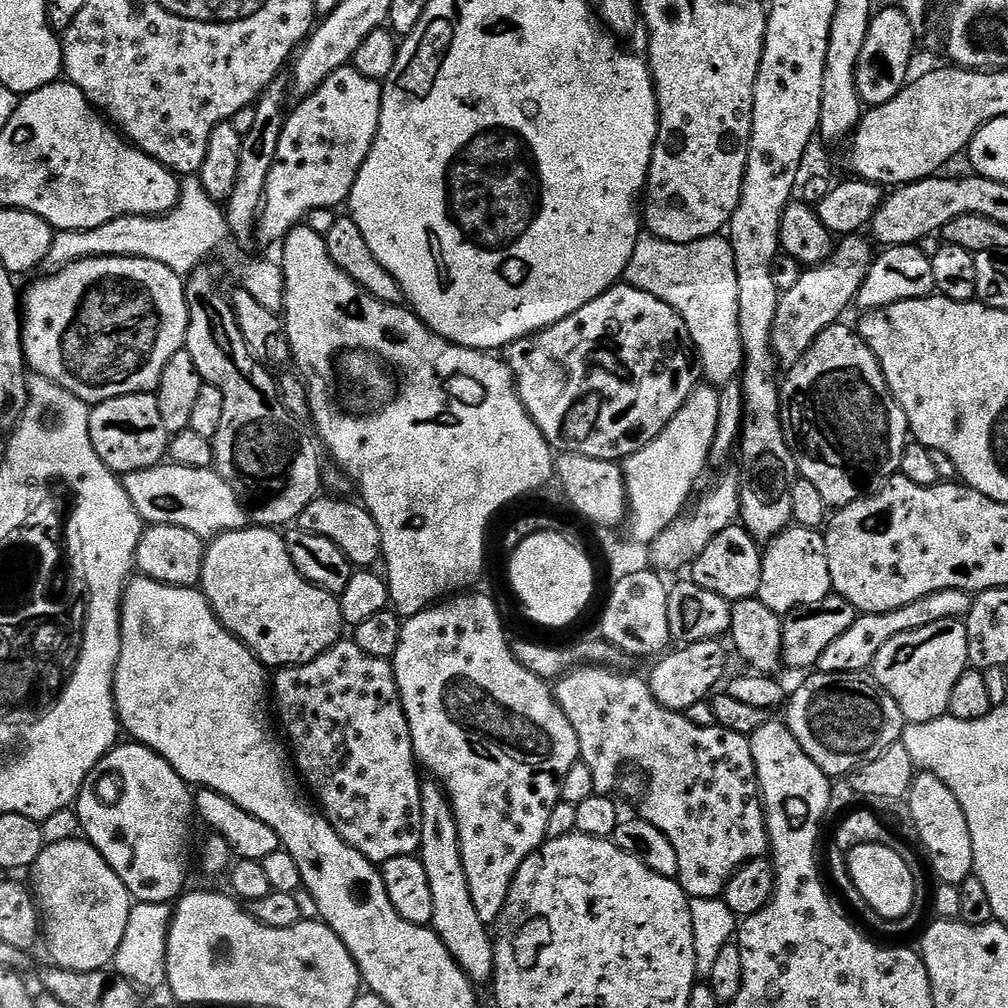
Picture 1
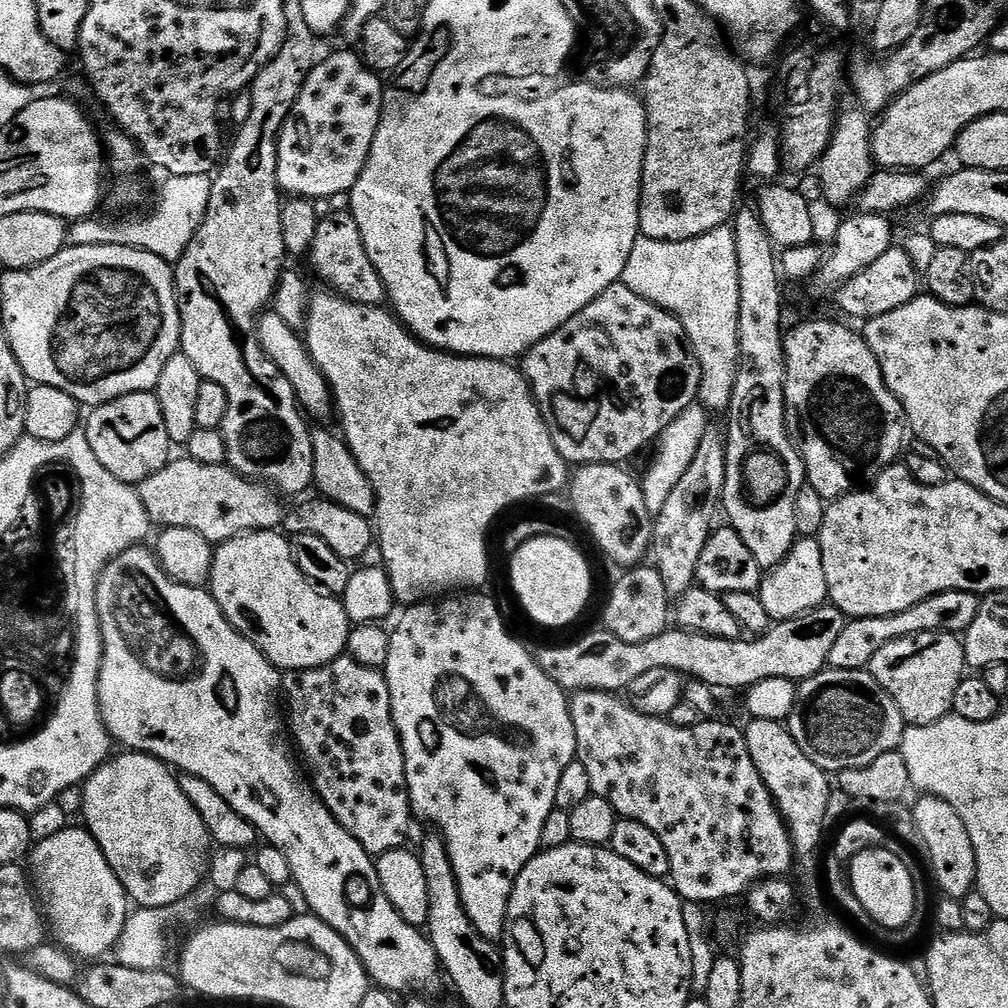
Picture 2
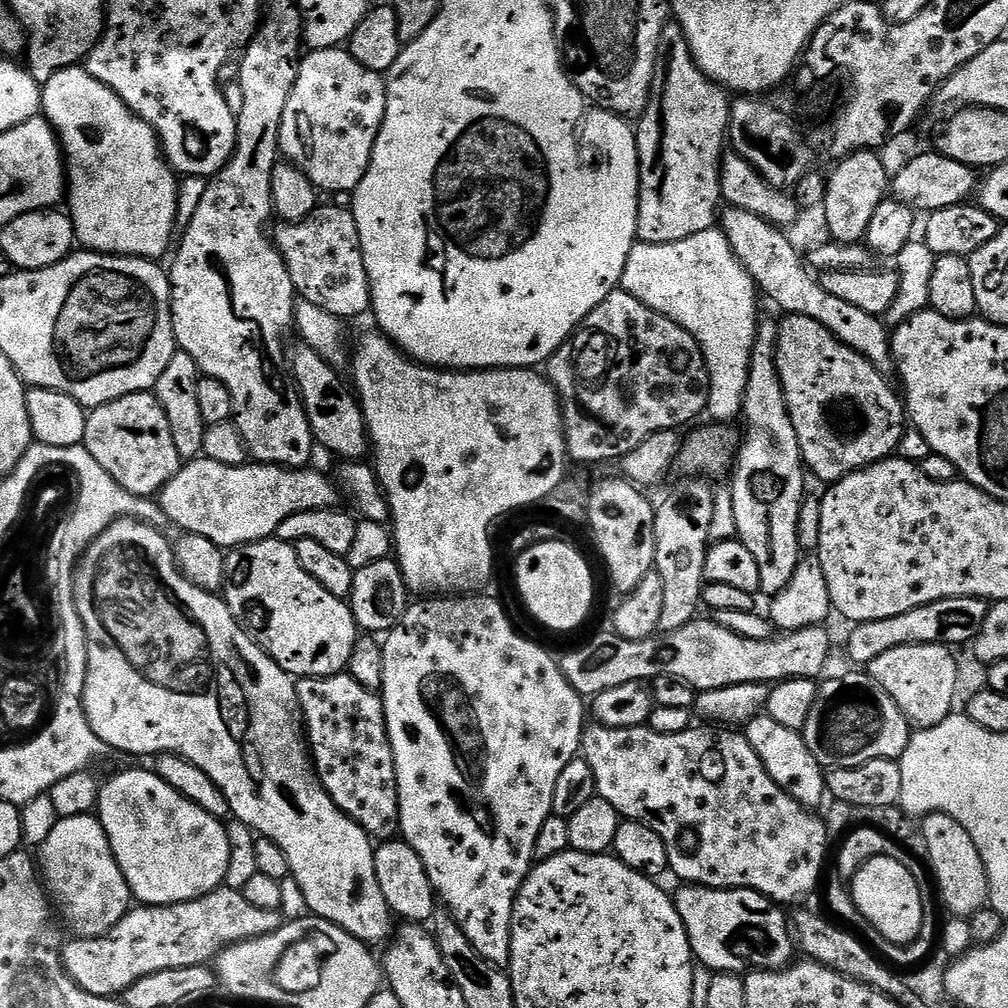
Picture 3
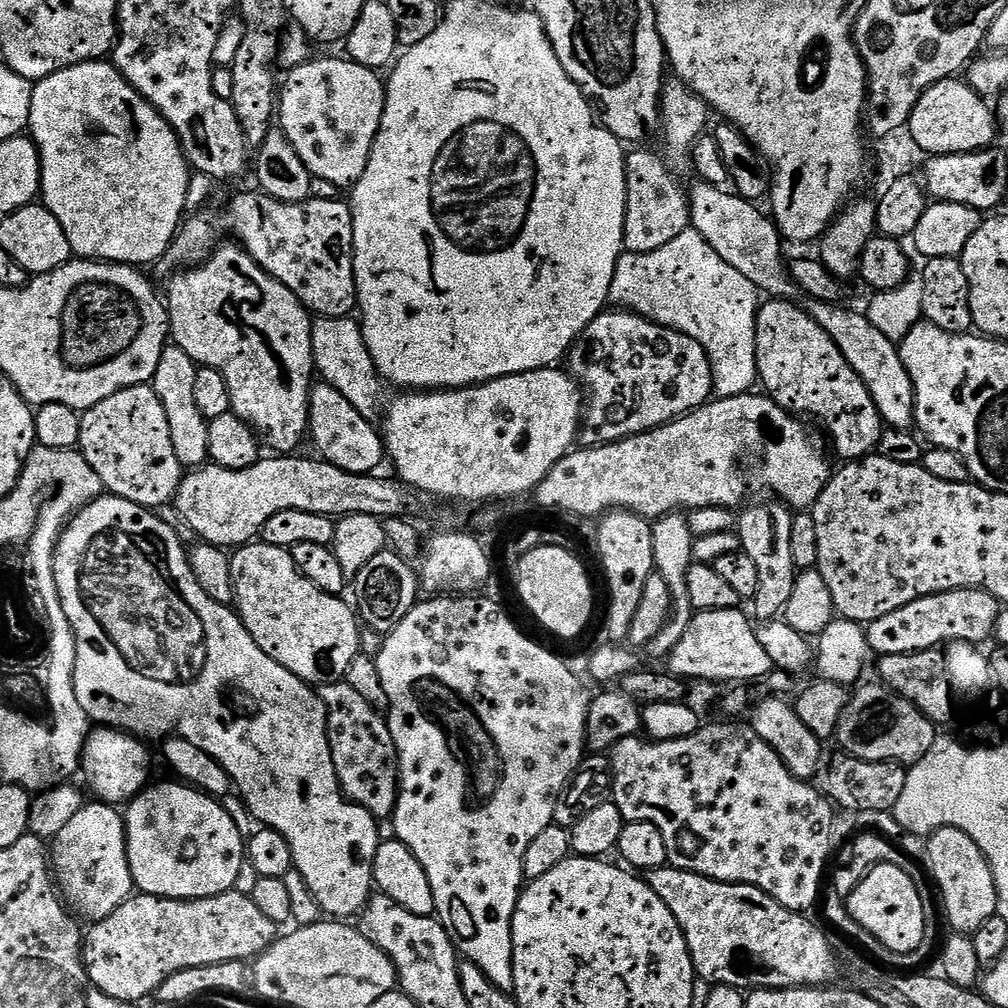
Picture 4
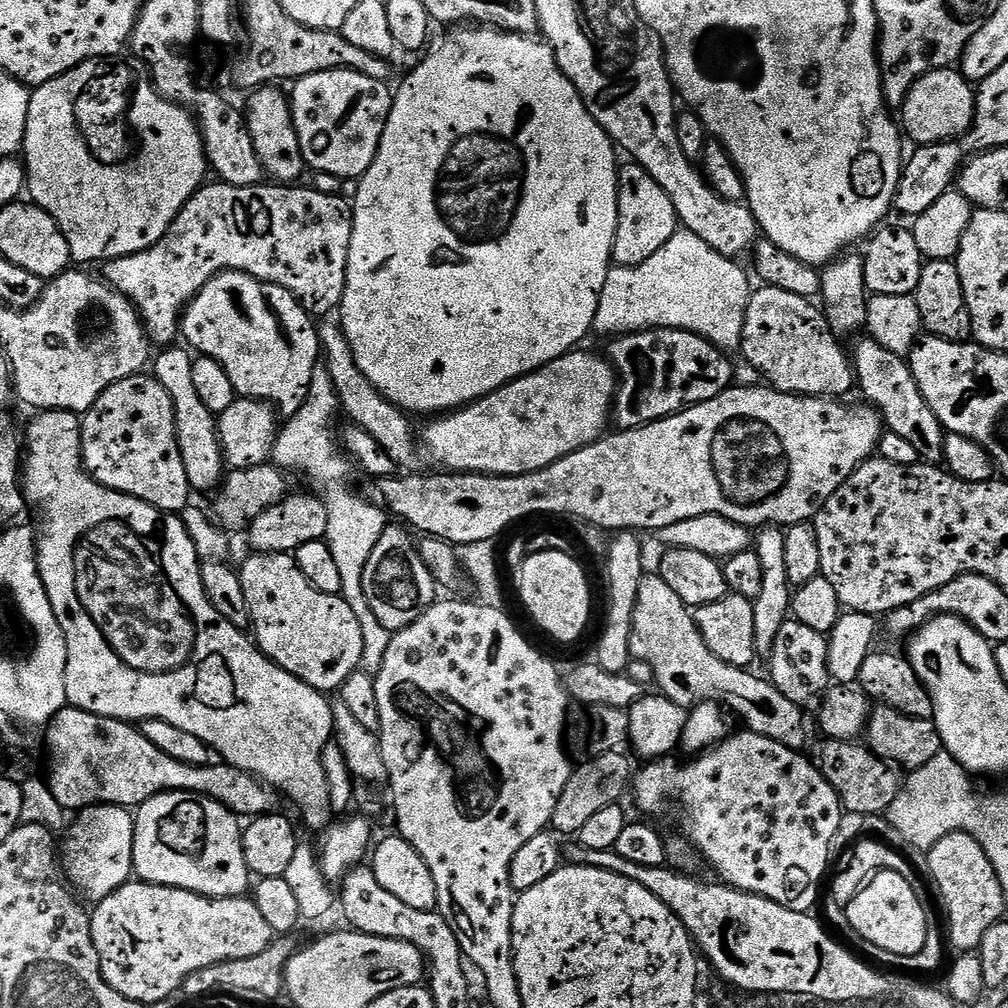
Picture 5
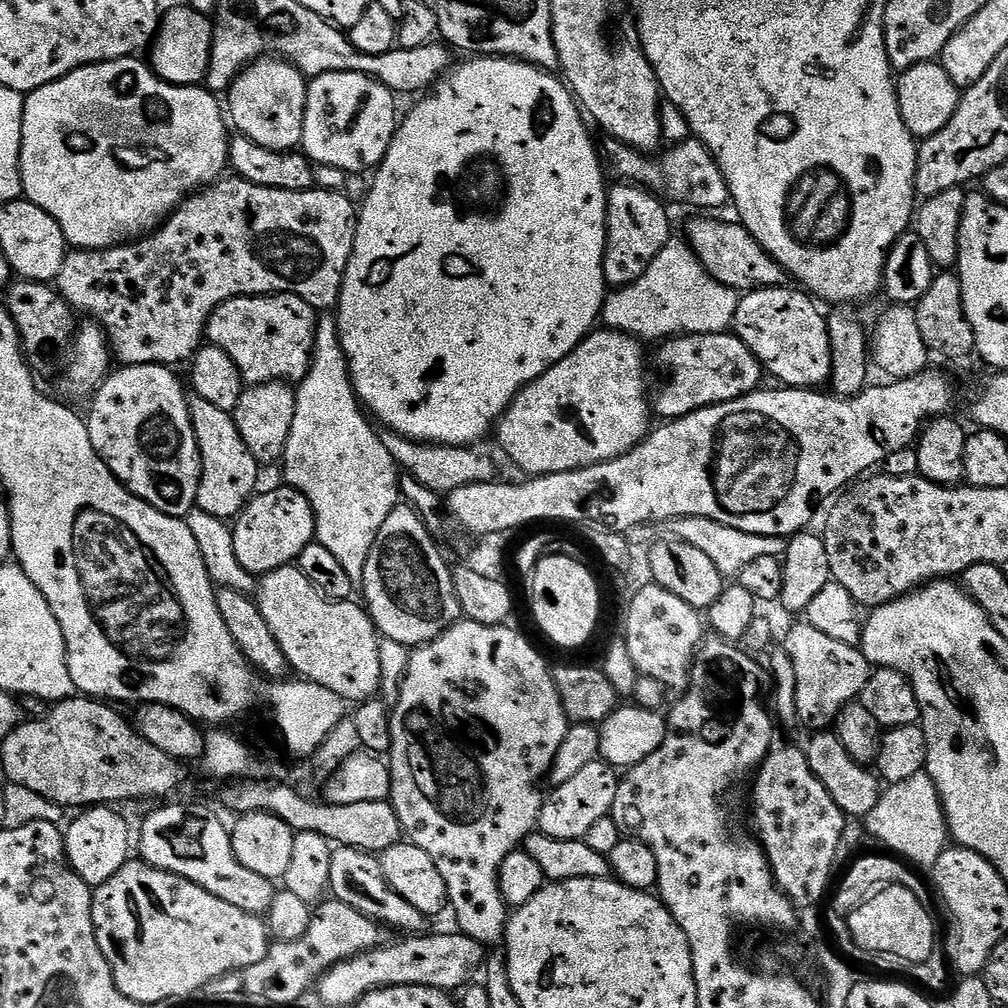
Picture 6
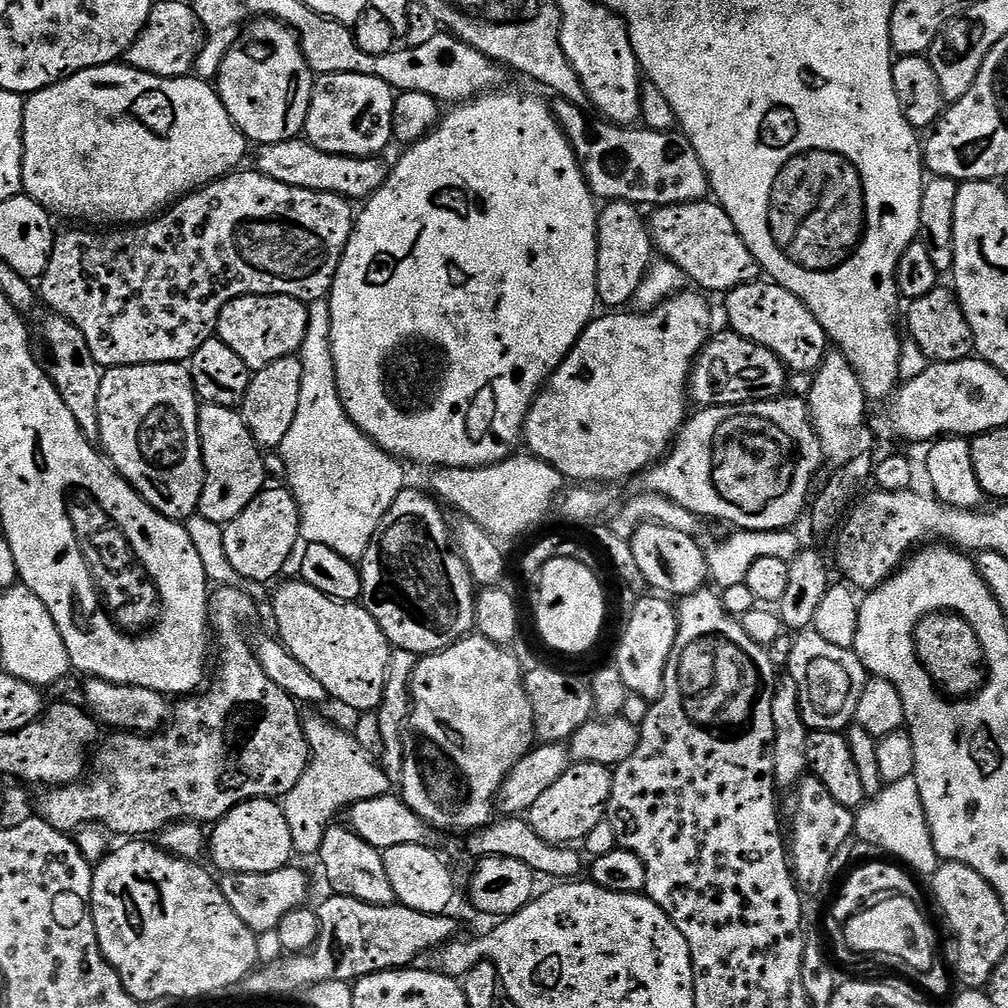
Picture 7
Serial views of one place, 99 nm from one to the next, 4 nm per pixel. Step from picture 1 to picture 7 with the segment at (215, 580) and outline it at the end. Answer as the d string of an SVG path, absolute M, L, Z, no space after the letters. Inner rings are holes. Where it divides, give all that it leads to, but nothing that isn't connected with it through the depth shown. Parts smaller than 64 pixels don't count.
M293 578L273 591L270 607L276 615L278 639L322 686L329 697L363 714L379 708L387 684L393 647L374 618L356 602L331 600L322 590ZM280 631L280 632L279 632Z

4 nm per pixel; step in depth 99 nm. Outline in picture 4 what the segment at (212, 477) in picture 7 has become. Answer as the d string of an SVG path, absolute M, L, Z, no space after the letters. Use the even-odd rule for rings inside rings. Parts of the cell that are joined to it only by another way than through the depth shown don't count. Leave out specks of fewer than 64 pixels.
M175 346L164 349L158 362L158 370L150 381L166 410L166 422L170 422L170 442L174 442L174 454L178 454L181 469L195 470L209 463L210 434L208 421L202 410L198 410L198 401L194 398L194 378L198 365L186 354L186 350Z

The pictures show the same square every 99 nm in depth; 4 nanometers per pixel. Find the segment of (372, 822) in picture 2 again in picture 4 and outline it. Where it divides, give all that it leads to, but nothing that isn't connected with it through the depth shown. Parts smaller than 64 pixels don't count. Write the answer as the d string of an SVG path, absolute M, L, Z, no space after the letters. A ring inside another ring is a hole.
M346 682L319 685L318 698L328 711L328 741L340 791L377 821L384 822L395 813L396 799L400 796L400 762L385 713L370 706Z

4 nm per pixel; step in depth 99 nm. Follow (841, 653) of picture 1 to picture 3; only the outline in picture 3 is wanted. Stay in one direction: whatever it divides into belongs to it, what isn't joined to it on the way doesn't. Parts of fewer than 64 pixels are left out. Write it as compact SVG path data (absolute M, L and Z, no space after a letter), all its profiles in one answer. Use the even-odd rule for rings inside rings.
M959 596L946 598L938 602L930 602L926 606L918 606L914 610L906 610L906 614L898 614L895 618L878 618L874 622L852 624L852 633L848 636L848 660L852 666L867 666L878 658L878 654L886 654L886 650L894 650L894 646L907 644L956 644L971 645L976 639L978 630L982 630L982 622L986 622L989 601L980 600L976 596Z

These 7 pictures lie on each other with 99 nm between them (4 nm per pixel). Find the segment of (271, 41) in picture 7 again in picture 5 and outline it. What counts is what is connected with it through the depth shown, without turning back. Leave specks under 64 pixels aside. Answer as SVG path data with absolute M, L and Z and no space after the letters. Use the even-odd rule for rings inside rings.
M261 86L251 93L248 100L246 123L248 133L254 142L260 164L273 181L284 186L292 186L303 172L306 172L302 146L298 142L296 127L292 121L292 106L287 95L279 92L276 86Z

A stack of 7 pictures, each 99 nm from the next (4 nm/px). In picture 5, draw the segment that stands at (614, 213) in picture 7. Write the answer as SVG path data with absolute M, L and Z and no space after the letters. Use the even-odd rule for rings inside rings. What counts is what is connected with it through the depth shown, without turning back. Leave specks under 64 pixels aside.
M635 162L619 169L618 178L618 230L612 247L612 263L621 268L638 266L646 262L678 231L678 221L674 202L670 202L670 194L642 170L642 166Z

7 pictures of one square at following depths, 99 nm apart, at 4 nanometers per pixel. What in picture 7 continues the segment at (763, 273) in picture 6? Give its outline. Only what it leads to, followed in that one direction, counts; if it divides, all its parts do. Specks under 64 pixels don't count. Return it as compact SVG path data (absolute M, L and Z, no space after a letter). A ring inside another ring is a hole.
M705 198L693 204L656 208L653 213L647 221L653 249L663 259L678 265L697 289L727 294L740 284L753 283L761 275L760 265L750 254L746 242L742 242L738 230L734 230L734 222L730 222L721 204Z

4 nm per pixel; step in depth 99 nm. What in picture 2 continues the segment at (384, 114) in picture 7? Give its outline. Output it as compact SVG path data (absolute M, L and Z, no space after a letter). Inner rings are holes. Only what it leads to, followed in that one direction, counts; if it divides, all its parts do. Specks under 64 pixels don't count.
M355 51L325 55L308 72L306 82L280 131L278 144L278 182L281 193L292 198L321 202L327 196L351 193L368 161L370 146L378 130L380 108L384 105L384 84L377 73L369 70Z

